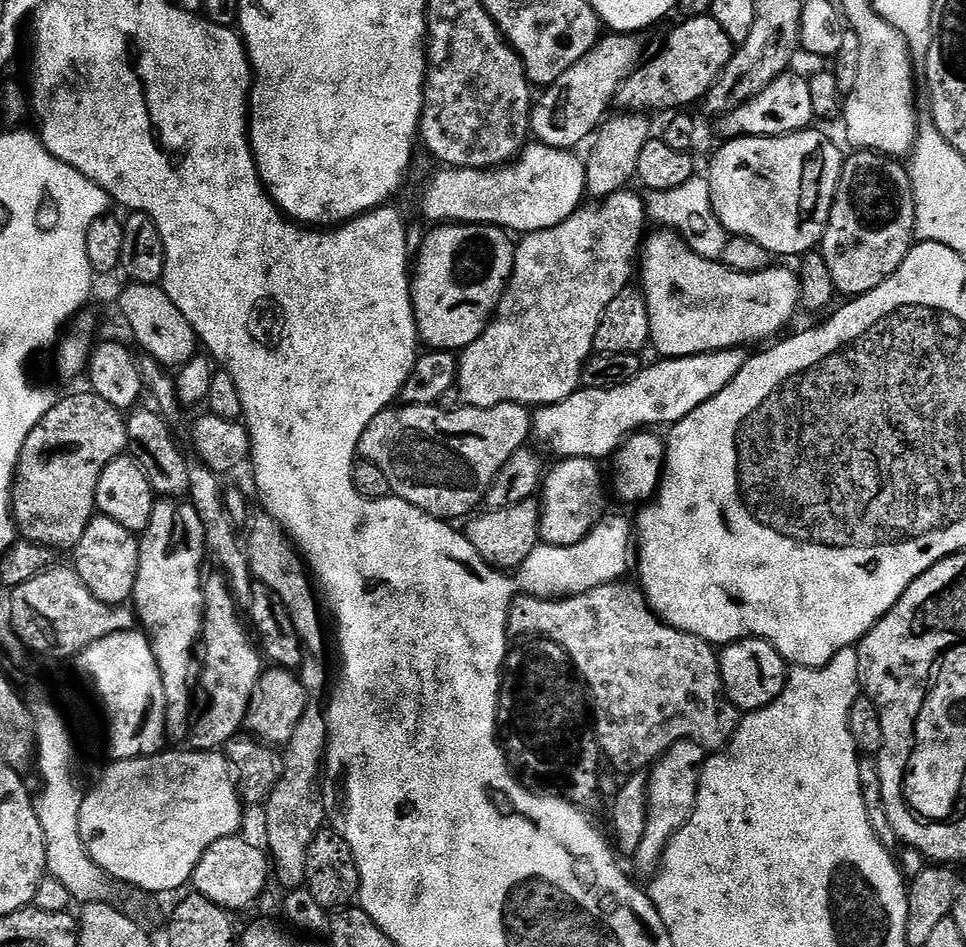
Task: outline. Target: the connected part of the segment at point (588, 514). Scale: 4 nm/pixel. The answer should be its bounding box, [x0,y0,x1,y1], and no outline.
[540,458,607,547]

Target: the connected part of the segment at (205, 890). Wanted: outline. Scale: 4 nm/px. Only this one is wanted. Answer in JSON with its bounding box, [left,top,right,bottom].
[190,835,270,914]

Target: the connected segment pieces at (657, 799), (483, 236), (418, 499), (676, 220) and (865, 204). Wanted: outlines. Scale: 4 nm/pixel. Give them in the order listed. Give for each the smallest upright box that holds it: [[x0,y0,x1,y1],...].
[[634,742,706,878],[410,222,516,352],[358,404,532,522],[644,176,730,260],[822,150,916,298]]

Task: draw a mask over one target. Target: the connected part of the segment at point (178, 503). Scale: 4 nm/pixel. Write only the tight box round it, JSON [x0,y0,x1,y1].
[131,498,206,744]

